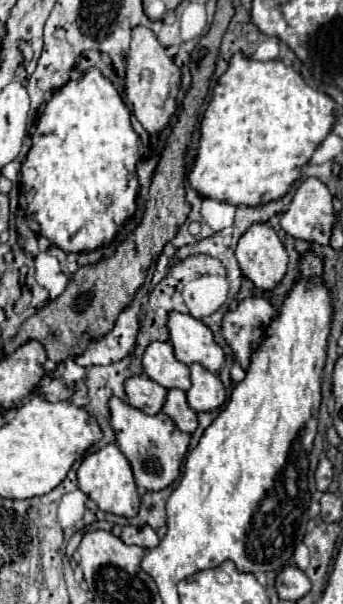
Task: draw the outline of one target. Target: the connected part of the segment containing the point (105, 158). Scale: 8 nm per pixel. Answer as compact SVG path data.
M92 67L78 83L68 81L68 85L58 89L36 123L32 147L20 171L28 213L40 223L40 235L66 253L88 253L100 247L108 247L122 231L122 227L134 217L138 207L138 145L140 137L132 129L128 107L124 105L114 85L98 69Z

